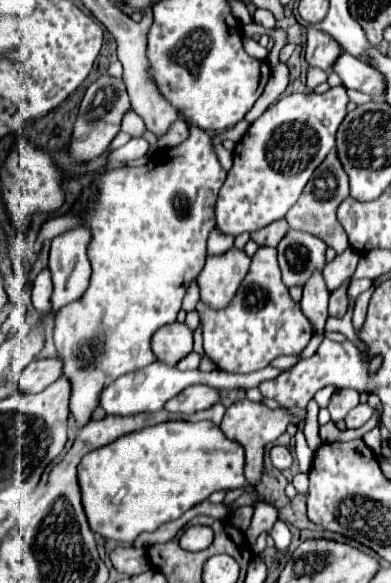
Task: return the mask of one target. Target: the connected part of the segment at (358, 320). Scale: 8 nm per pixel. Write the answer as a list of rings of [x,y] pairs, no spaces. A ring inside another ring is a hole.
[[[374,288],[366,290],[362,296],[356,298],[356,306],[354,306],[354,316],[352,316],[352,324],[354,324],[354,330],[360,332],[362,326],[364,326],[364,320],[366,320],[366,308],[368,308],[368,300],[372,296]]]

